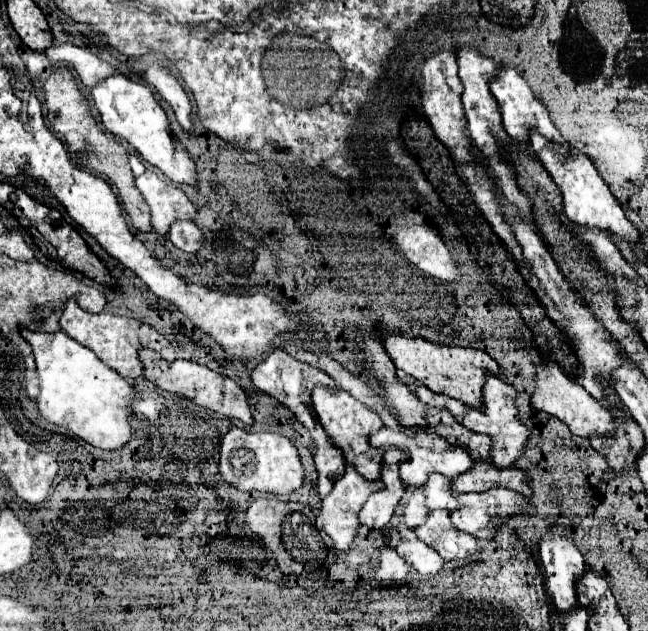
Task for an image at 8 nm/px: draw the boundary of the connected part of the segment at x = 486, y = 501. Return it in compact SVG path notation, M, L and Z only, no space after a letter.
M487 490L481 494L459 494L457 500L463 504L461 510L455 510L451 514L451 520L455 524L457 530L467 532L479 540L493 540L497 536L497 530L505 524L505 520L509 516L517 516L517 514L533 514L535 510L527 504L527 500L513 492L513 490Z

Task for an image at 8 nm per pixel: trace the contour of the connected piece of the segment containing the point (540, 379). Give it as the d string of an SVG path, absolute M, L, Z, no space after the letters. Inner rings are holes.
M529 350L533 356L533 362L537 364L537 386L535 386L535 394L531 396L531 404L541 410L547 412L555 418L559 418L561 422L565 422L571 430L573 436L581 436L581 438L591 438L591 436L611 436L615 434L615 426L613 426L613 416L607 408L603 408L601 404L597 404L597 400L585 392L585 388L567 378L559 366L555 364L543 364L541 356L537 350Z

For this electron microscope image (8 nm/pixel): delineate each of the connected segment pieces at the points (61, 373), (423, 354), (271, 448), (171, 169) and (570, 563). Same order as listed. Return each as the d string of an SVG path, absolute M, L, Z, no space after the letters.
M21 330L33 346L41 394L37 406L51 424L69 428L75 436L101 450L117 450L131 440L129 406L135 400L135 386L101 362L89 348L69 338L63 330L55 334Z
M389 334L389 342L385 342L385 350L399 370L407 372L409 376L425 384L431 392L447 394L477 410L483 408L485 376L487 374L499 376L499 364L483 350L441 346L423 338L401 338L401 334Z
M233 426L221 442L219 472L229 486L239 488L243 492L259 490L259 492L285 496L303 486L303 466L301 466L297 448L291 444L289 438L273 432L255 434Z
M117 74L117 76L111 76L103 82L99 82L91 90L91 96L93 96L93 102L99 110L99 114L101 114L103 126L111 134L127 140L143 156L143 160L157 166L169 180L173 180L177 184L197 186L195 160L191 158L191 154L183 146L181 146L181 150L175 150L175 140L171 134L167 114L159 106L159 102L153 98L153 92L147 86L135 84L135 82L127 80L125 76Z
M561 526L549 528L545 538L541 540L539 556L541 556L543 568L545 568L545 592L547 592L547 598L553 606L553 610L555 612L573 610L579 604L579 600L577 600L577 580L581 578L581 572L585 572L585 560L571 540L571 530L561 528Z

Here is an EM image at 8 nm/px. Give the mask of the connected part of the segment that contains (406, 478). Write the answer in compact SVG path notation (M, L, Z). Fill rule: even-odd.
M381 428L377 434L373 434L371 442L373 442L373 446L377 446L377 448L395 446L395 448L399 448L399 450L409 452L409 456L411 456L409 462L401 464L401 480L403 480L407 486L423 486L433 472L439 472L439 474L449 476L449 478L455 478L455 476L467 472L467 470L473 466L473 458L471 458L463 448L451 448L443 438L439 438L439 436L435 436L435 434L427 434L427 432L421 430L421 428L415 428L415 436L413 436L413 438L405 436L403 432L397 432L397 430Z

